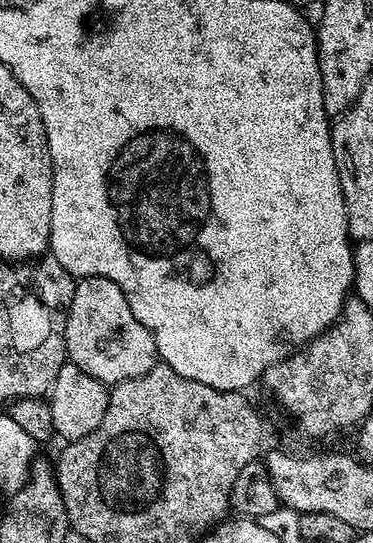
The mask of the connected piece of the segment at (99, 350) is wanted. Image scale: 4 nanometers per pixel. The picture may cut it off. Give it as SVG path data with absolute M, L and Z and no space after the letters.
M85 275L82 278L77 281L67 315L65 351L68 360L75 367L87 371L87 375L102 381L106 387L147 375L147 371L159 363L151 331L135 319L123 291L115 282L106 277Z

